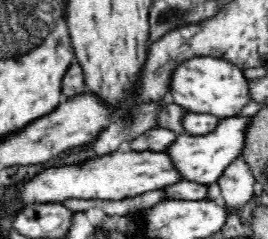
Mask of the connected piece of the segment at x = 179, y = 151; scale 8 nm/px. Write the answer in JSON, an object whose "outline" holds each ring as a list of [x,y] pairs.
{"outline":[[[239,115],[220,119],[213,132],[205,133],[203,136],[178,135],[175,142],[169,144],[165,153],[173,161],[173,167],[177,167],[177,172],[181,173],[181,180],[209,186],[213,182],[218,182],[218,178],[223,174],[227,165],[231,164],[231,161],[242,156],[247,126],[249,126],[249,117]]]}

